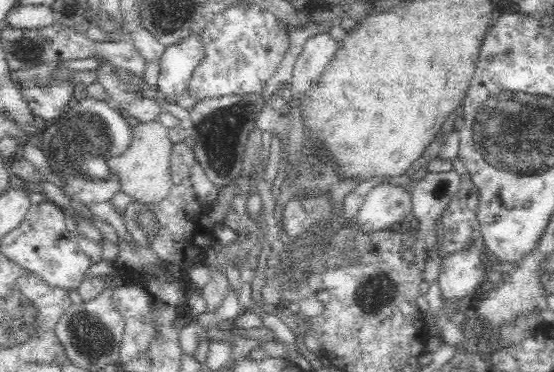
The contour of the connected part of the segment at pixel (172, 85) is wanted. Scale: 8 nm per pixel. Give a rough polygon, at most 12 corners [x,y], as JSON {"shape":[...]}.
{"shape":[[202,33],[165,49],[157,89],[176,103],[204,61]]}

